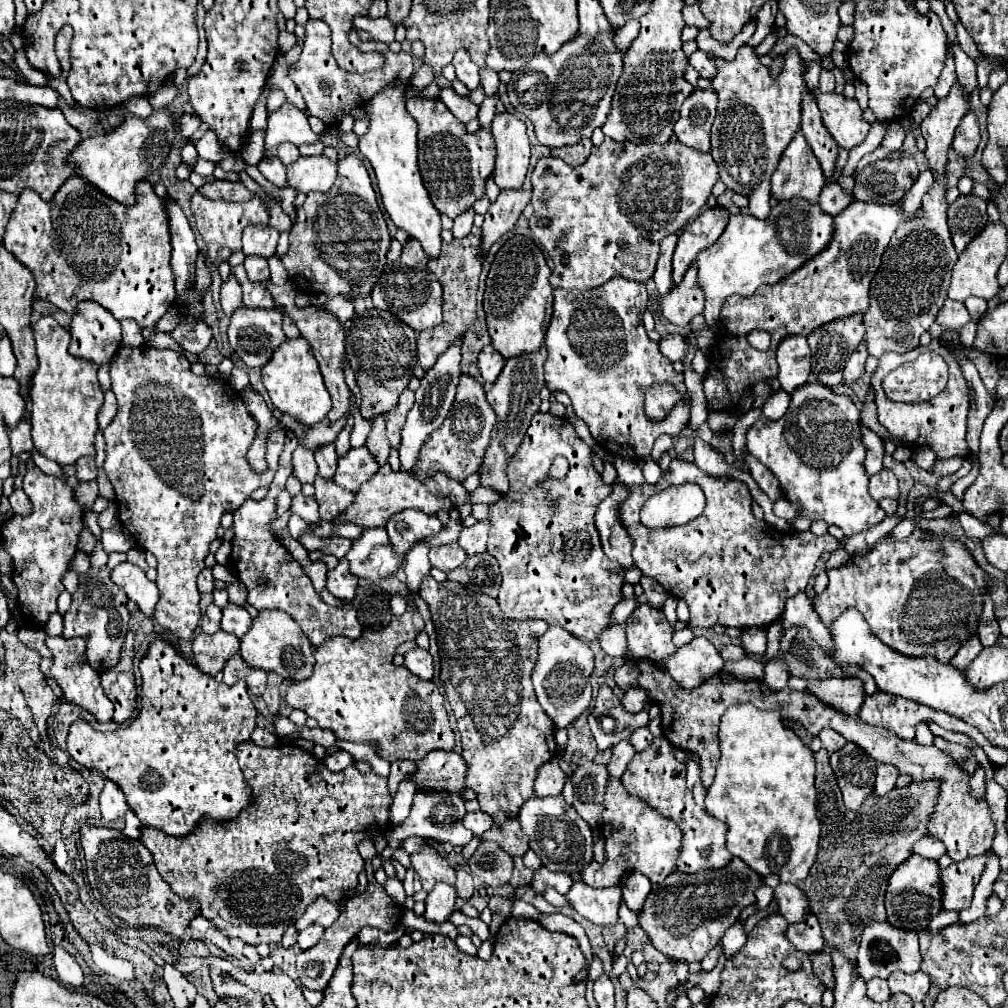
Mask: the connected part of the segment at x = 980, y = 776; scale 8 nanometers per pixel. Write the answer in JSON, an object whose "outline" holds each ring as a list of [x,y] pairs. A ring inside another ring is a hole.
{"outline":[[[978,765],[972,781],[970,781],[970,787],[972,787],[972,793],[974,797],[982,797],[984,795],[984,769]]]}

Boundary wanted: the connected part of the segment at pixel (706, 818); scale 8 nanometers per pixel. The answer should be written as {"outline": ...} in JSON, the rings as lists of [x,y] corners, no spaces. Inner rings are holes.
{"outline":[[[656,737],[652,745],[646,751],[640,751],[634,755],[634,759],[628,763],[628,769],[622,775],[622,785],[630,795],[640,797],[648,807],[658,811],[660,815],[672,819],[680,831],[682,831],[682,847],[678,851],[676,859],[676,871],[694,875],[698,871],[706,869],[718,869],[726,867],[730,863],[732,855],[726,849],[726,825],[712,815],[706,813],[706,809],[698,807],[692,791],[686,787],[686,765],[680,763],[674,757],[674,749],[668,739]]]}

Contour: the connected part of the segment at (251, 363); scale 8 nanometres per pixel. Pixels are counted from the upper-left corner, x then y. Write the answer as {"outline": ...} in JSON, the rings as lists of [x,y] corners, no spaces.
{"outline":[[[240,307],[230,317],[228,343],[248,367],[264,367],[284,339],[282,315],[274,309]]]}

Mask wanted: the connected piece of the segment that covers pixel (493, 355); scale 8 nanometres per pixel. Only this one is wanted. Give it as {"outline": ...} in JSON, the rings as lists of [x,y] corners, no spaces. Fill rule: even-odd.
{"outline":[[[486,345],[478,355],[478,367],[480,367],[480,373],[486,383],[496,381],[504,363],[506,363],[506,359],[502,359],[502,355],[498,355],[498,351],[494,351],[492,345]]]}

